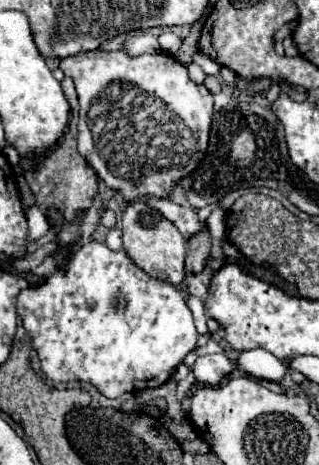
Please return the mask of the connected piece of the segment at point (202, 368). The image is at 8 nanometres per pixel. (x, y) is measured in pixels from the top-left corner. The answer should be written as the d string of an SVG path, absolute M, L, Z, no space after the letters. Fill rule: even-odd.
M223 353L197 357L197 361L193 365L193 373L197 377L197 383L201 383L201 385L217 385L231 371L233 371L233 363Z

